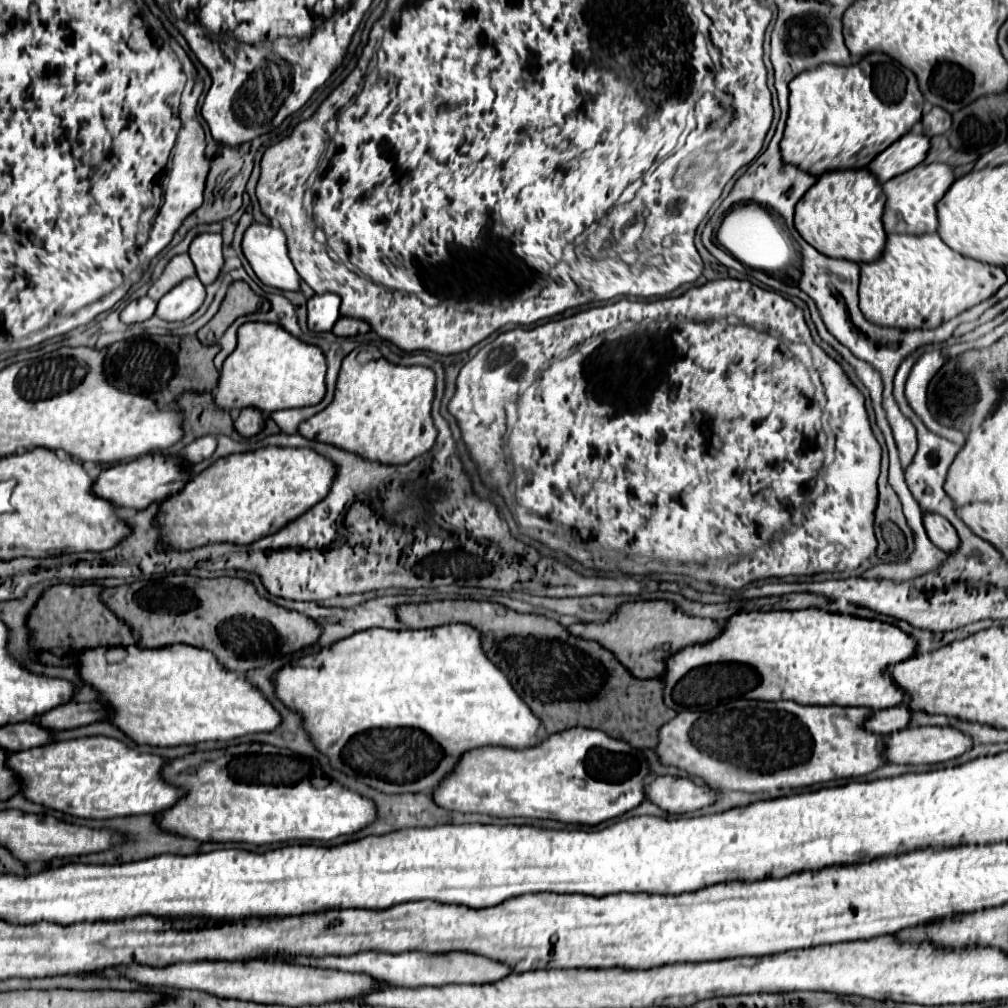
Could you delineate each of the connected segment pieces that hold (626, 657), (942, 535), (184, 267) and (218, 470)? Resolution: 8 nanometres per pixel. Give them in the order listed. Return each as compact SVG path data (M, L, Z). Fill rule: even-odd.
M634 601L624 603L618 613L606 623L586 623L568 627L572 635L592 639L610 649L620 663L638 679L656 679L666 673L666 659L684 647L702 645L716 639L724 625L714 619L688 615L670 601Z
M924 513L924 527L926 527L926 533L932 539L932 543L938 545L942 551L950 553L958 547L958 543L960 543L958 533L946 517L942 517L938 513Z
M188 253L176 255L176 257L166 265L164 273L160 275L160 279L150 287L148 297L154 299L154 301L160 301L160 297L166 295L172 287L176 287L178 283L182 283L184 279L194 277L194 275L196 275L196 269L194 269L194 263L192 263L192 259L188 257Z
M262 447L218 459L178 495L160 505L158 527L174 549L194 549L216 541L248 545L272 535L306 509L320 503L334 483L334 463L324 455L294 447Z

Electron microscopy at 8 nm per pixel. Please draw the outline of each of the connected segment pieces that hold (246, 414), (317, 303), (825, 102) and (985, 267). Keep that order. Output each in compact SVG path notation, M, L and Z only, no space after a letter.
M242 409L236 423L234 423L236 431L244 437L252 437L256 435L262 427L264 427L264 417L262 417L262 411L258 409Z
M336 293L314 295L308 299L308 327L312 331L330 331L340 317L340 297Z
M872 53L870 59L862 59L846 67L828 63L818 65L802 75L796 75L790 83L790 89L790 115L780 143L782 159L816 177L826 171L866 167L878 153L906 135L914 123L920 121L924 105L924 97L918 89L914 73L884 53Z
M892 233L878 261L860 263L860 309L876 325L934 329L992 297L1004 283L1006 273L1002 267L954 253L938 233Z

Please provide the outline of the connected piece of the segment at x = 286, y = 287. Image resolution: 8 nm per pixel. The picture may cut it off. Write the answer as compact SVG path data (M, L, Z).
M252 223L242 239L242 251L248 259L248 263L252 265L254 273L258 275L258 279L268 285L268 287L276 287L282 291L300 291L300 281L302 277L298 275L290 255L288 255L288 241L282 229L272 227L272 225L262 225L262 223Z

